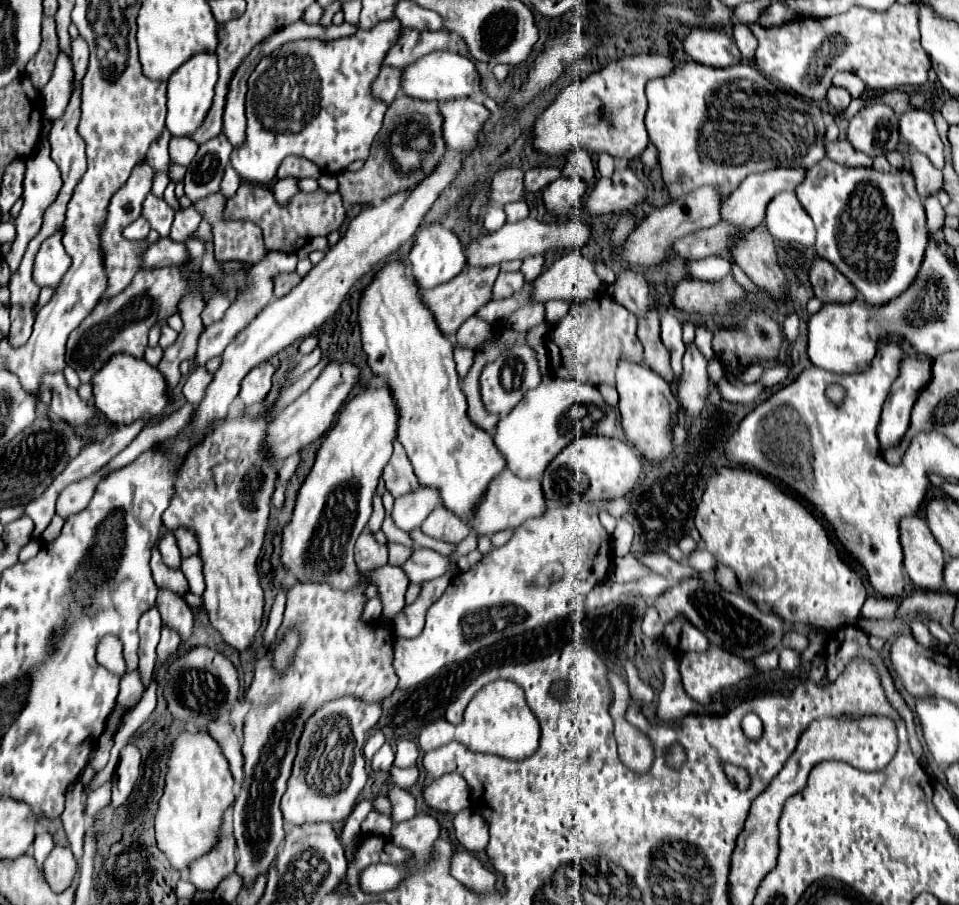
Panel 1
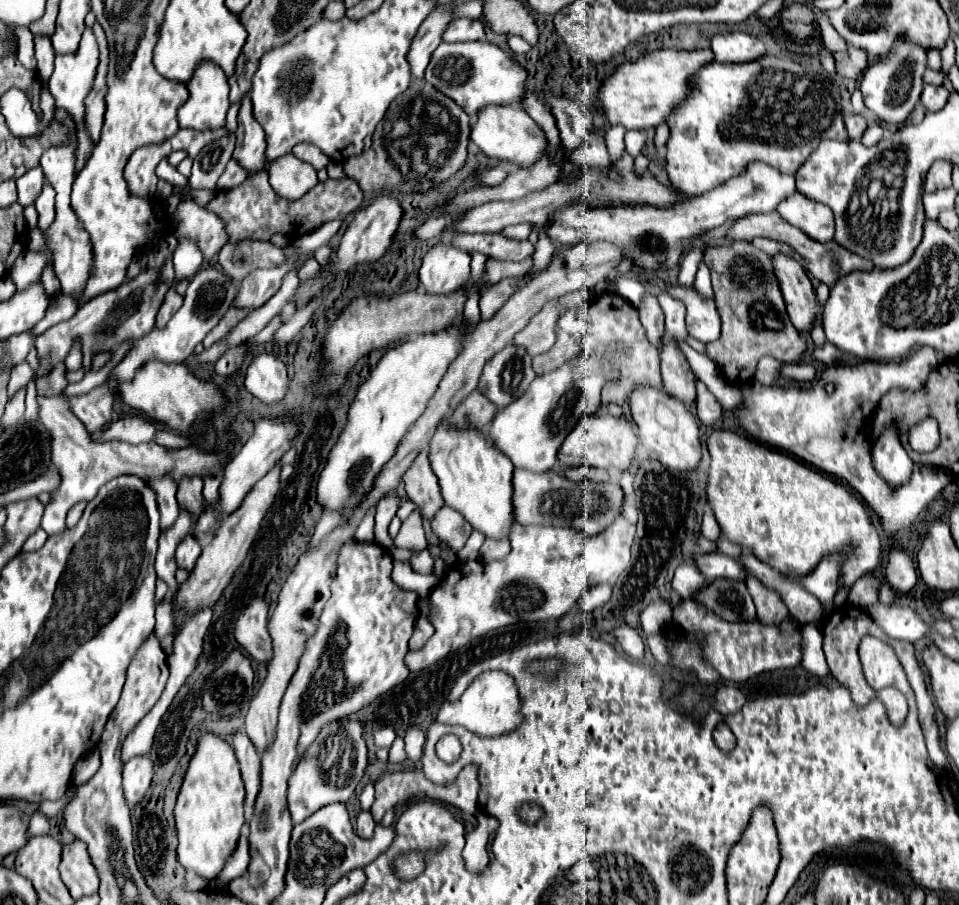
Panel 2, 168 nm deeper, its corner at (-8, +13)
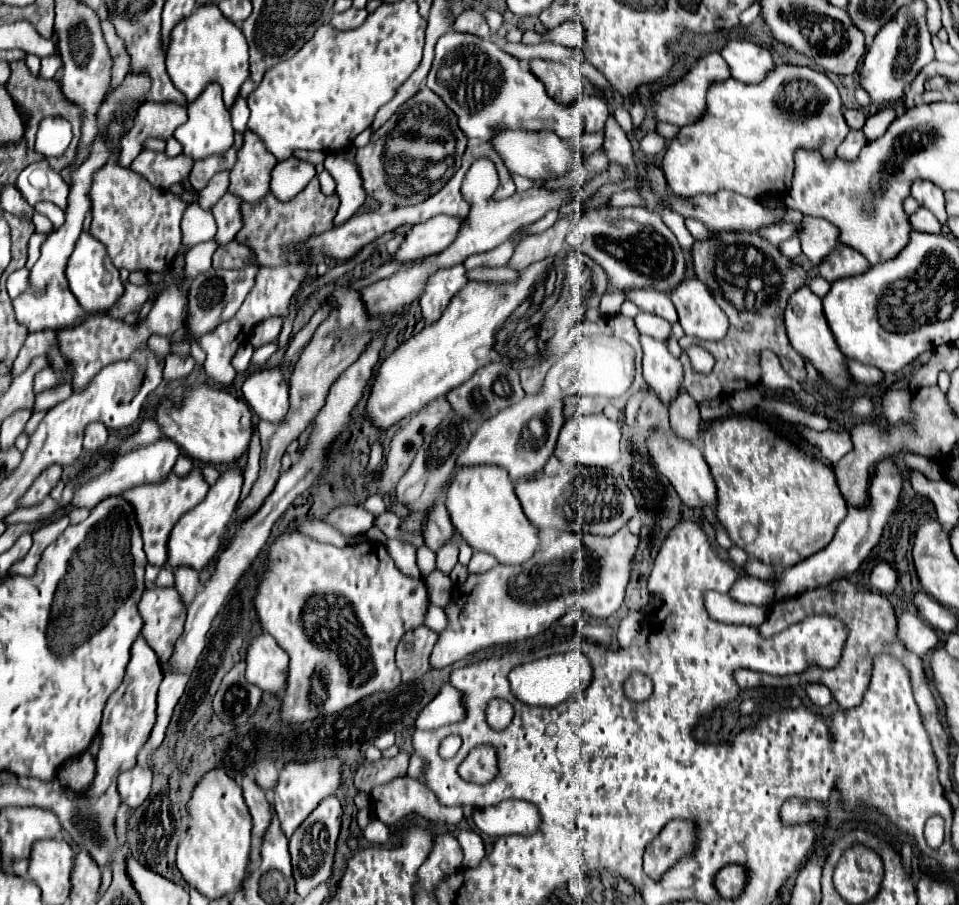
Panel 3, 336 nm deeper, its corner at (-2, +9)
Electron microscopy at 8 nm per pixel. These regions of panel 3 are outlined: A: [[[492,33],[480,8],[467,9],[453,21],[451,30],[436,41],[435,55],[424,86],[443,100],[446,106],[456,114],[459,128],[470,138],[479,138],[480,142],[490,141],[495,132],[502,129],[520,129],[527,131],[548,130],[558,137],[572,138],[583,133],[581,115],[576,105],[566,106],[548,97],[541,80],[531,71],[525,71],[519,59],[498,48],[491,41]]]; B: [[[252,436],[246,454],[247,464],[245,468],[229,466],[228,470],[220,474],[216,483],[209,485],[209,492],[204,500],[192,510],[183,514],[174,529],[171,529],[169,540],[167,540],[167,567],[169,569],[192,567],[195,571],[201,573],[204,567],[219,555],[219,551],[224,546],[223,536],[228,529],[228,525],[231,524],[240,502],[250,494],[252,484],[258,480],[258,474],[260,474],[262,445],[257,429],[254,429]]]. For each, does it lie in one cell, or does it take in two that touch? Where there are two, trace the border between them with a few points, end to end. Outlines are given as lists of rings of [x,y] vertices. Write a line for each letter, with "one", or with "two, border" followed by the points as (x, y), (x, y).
A: two, border (451, 29), (470, 33), (489, 38)
B: two, border (244, 468), (243, 483), (239, 498), (235, 504), (236, 508)

